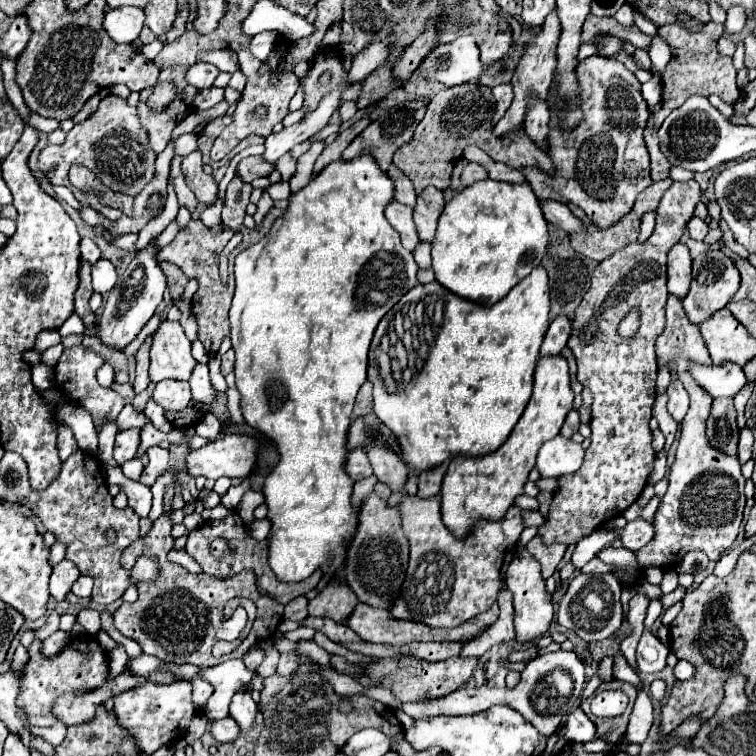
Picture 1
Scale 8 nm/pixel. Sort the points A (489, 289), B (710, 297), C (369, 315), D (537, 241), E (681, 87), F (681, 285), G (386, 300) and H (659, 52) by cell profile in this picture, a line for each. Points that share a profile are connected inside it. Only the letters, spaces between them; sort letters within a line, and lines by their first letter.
A D
B
C G
E
F
H

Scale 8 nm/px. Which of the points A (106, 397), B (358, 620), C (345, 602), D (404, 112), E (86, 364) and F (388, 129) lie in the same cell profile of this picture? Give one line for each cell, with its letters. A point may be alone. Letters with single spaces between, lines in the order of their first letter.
A E
B
C
D F

